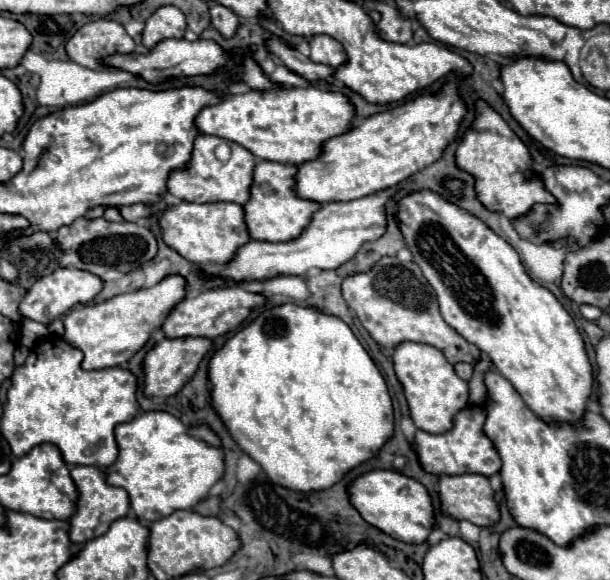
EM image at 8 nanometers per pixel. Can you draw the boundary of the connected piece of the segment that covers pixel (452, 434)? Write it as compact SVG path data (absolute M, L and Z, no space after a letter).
M466 407L454 417L454 427L450 431L432 435L426 431L416 431L414 437L414 453L424 471L434 475L462 475L462 473L478 473L478 475L494 475L500 471L500 455L496 453L492 441L484 435L482 425L486 419L484 407Z

